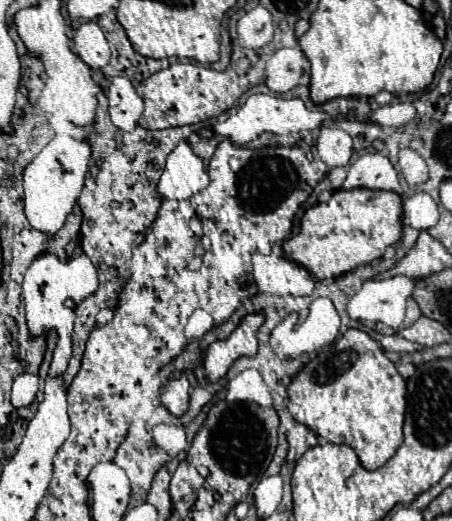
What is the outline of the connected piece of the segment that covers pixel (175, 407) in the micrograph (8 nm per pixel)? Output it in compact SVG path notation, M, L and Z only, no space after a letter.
M180 375L178 379L170 379L170 387L162 393L162 403L172 415L184 415L186 413L186 403L190 395L190 381L186 375Z

